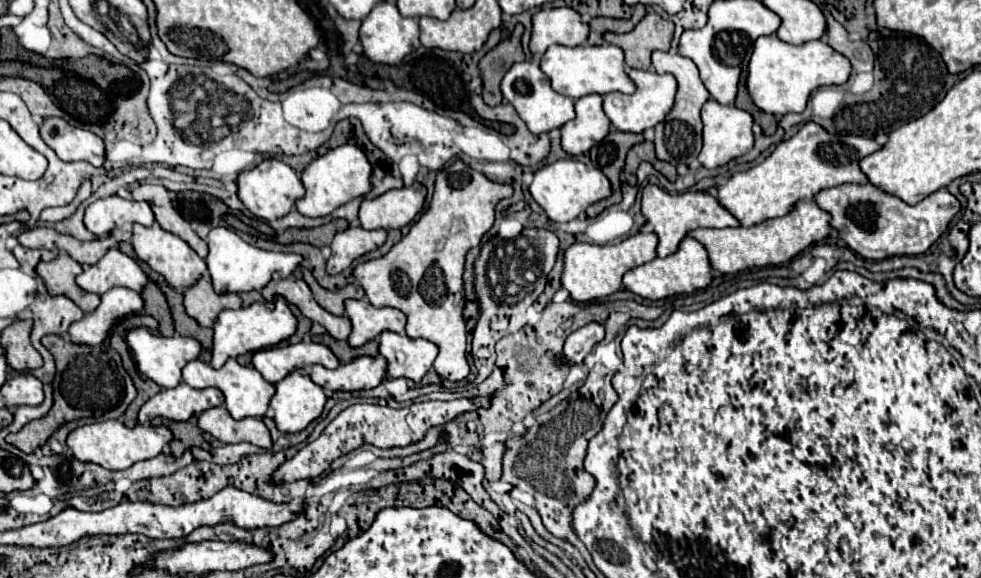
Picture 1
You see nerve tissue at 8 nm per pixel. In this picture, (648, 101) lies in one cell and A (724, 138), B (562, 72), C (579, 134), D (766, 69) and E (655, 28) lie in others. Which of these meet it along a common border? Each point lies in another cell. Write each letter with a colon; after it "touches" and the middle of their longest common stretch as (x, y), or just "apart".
A: apart
B: touches (620, 91)
C: touches (605, 113)
D: apart
E: touches (638, 68)

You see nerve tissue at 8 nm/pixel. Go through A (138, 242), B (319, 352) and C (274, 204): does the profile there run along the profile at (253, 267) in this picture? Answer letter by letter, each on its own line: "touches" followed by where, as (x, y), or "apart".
A: touches (206, 265)
B: apart
C: apart

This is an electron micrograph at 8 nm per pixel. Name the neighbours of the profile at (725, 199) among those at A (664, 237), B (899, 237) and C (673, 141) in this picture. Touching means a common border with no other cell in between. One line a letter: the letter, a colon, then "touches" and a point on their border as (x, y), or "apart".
A: touches (727, 211)
B: touches (838, 185)
C: apart

